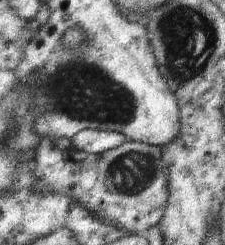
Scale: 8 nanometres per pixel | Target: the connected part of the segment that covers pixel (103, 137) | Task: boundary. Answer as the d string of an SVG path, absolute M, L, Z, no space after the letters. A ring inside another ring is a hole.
M84 129L78 131L69 139L71 145L74 146L76 150L82 150L82 152L87 152L93 155L98 153L106 153L128 140L120 133L114 131L94 129Z

